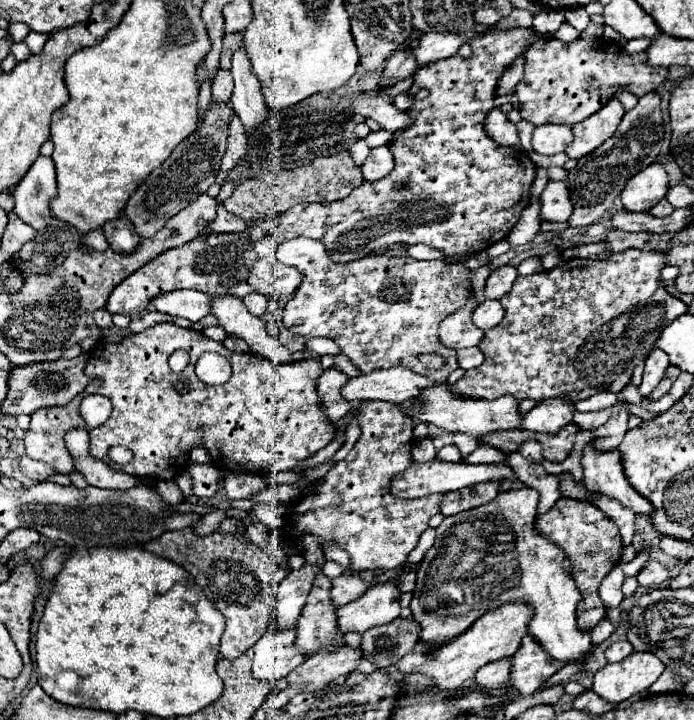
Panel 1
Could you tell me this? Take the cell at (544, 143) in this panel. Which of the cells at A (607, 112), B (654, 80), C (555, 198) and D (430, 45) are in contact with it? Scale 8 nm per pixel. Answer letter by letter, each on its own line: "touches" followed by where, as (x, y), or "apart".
A: touches (573, 138)
B: touches (555, 123)
C: apart
D: apart

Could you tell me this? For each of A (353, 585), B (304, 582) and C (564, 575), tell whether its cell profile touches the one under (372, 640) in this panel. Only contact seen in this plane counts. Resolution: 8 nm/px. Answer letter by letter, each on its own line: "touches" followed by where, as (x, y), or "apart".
A: apart
B: apart
C: touches (419, 627)

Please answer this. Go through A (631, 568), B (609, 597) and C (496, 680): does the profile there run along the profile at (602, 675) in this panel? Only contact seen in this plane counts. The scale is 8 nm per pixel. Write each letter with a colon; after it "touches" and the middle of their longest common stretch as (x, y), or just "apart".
A: apart
B: apart
C: apart

